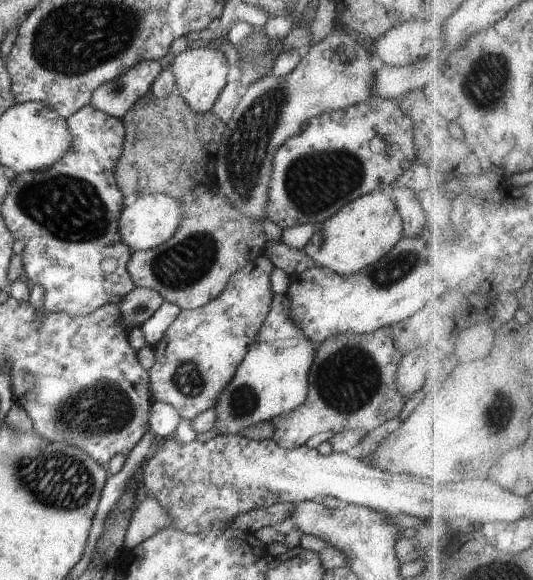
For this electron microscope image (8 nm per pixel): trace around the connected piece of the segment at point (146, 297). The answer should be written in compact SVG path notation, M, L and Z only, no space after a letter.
M135 286L124 299L119 302L122 321L133 329L140 327L164 303L162 296L153 289Z

